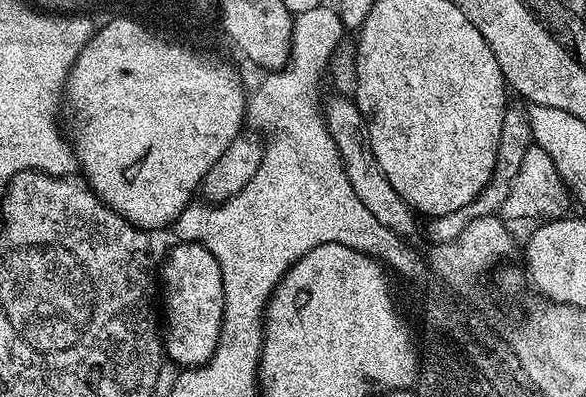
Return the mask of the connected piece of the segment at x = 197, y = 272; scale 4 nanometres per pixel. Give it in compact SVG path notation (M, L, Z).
M181 241L173 244L175 247L166 255L166 260L160 263L160 303L166 306L166 319L164 315L164 351L168 359L179 368L185 369L198 367L209 363L214 357L214 350L220 337L220 325L222 324L222 313L224 311L224 281L222 270L204 249L202 243L183 243Z

